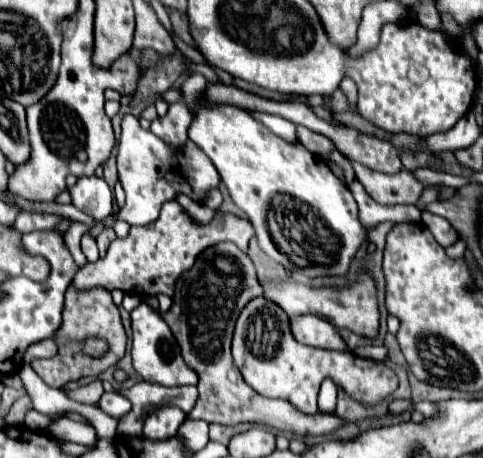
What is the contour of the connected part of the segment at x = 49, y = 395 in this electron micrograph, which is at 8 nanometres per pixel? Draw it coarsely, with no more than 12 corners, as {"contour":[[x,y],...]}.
{"contour":[[24,363],[18,371],[42,415],[78,413],[80,403],[48,387]]}

